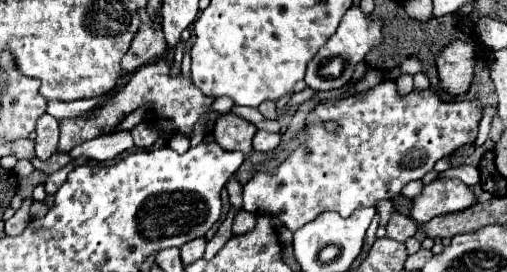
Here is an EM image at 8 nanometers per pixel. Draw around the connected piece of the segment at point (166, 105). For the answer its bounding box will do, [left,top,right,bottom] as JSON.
[58,59,222,153]

